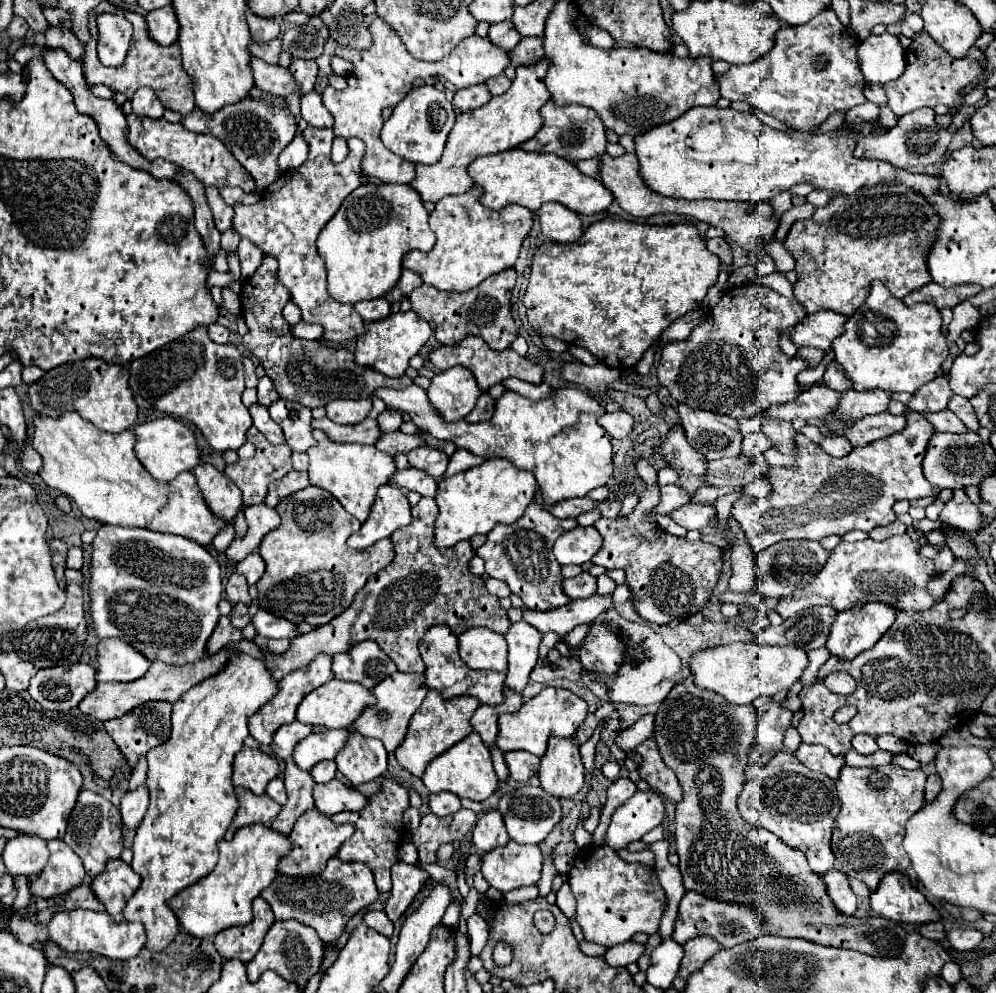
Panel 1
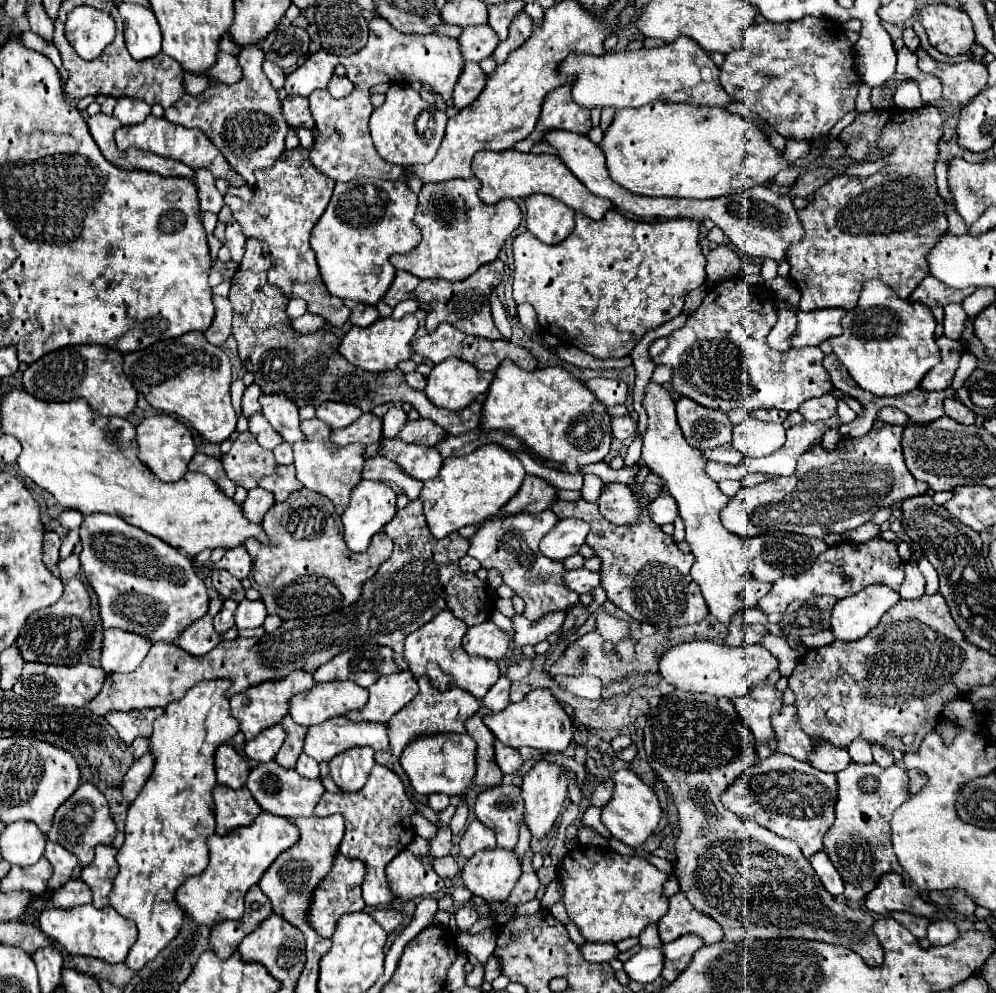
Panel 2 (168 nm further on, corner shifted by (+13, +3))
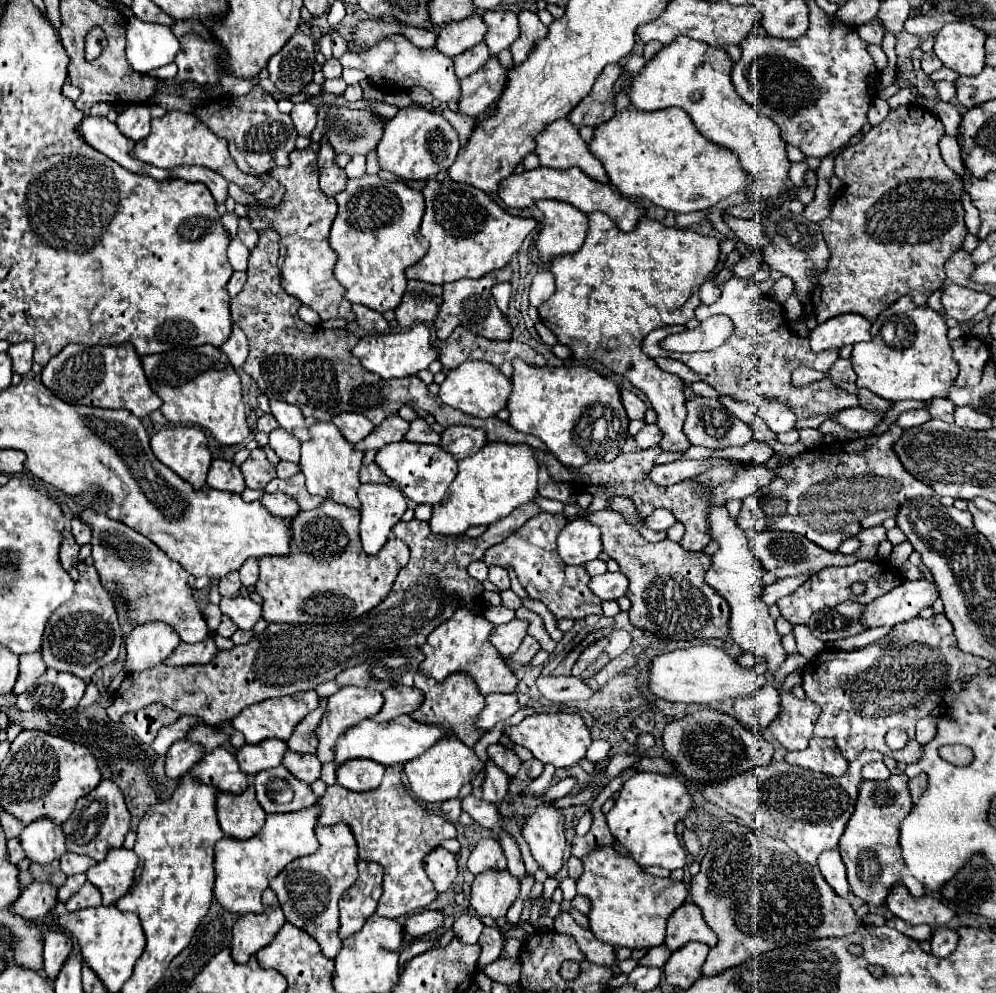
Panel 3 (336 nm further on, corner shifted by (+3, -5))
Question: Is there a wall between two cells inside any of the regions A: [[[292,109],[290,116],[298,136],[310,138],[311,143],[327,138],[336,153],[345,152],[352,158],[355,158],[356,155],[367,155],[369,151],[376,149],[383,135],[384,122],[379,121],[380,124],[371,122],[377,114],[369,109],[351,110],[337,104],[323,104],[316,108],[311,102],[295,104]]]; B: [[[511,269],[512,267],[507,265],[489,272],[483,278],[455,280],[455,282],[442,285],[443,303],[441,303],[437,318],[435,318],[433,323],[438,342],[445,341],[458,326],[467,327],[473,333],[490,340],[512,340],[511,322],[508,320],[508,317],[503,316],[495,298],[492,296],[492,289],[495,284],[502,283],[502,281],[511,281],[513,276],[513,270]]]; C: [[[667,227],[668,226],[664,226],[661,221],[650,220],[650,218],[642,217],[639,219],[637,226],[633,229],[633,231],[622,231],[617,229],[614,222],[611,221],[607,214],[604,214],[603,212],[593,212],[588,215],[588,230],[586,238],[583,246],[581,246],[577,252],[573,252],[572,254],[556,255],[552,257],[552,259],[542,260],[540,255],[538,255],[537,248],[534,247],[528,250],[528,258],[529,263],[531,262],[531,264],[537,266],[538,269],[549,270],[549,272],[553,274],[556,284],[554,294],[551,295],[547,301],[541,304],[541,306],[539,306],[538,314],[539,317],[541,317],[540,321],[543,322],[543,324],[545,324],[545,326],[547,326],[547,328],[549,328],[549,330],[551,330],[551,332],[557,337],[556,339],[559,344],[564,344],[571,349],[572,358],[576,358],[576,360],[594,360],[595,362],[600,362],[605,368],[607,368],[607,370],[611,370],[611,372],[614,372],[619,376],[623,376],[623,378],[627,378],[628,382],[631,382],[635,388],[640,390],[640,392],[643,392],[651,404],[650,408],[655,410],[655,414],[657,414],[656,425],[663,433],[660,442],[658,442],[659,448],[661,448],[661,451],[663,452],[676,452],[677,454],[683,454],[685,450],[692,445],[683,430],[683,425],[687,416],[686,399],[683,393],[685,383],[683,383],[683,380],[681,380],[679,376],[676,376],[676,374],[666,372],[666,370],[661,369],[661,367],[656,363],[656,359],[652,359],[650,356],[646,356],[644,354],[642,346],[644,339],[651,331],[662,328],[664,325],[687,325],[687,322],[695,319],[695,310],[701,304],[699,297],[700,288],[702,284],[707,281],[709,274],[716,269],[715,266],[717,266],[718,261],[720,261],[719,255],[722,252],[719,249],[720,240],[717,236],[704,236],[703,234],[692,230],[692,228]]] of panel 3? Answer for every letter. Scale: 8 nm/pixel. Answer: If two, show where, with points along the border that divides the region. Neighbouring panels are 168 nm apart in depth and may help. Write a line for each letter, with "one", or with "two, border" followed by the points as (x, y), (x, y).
A: two, border (318, 108), (316, 125), (307, 136)
B: one
C: one

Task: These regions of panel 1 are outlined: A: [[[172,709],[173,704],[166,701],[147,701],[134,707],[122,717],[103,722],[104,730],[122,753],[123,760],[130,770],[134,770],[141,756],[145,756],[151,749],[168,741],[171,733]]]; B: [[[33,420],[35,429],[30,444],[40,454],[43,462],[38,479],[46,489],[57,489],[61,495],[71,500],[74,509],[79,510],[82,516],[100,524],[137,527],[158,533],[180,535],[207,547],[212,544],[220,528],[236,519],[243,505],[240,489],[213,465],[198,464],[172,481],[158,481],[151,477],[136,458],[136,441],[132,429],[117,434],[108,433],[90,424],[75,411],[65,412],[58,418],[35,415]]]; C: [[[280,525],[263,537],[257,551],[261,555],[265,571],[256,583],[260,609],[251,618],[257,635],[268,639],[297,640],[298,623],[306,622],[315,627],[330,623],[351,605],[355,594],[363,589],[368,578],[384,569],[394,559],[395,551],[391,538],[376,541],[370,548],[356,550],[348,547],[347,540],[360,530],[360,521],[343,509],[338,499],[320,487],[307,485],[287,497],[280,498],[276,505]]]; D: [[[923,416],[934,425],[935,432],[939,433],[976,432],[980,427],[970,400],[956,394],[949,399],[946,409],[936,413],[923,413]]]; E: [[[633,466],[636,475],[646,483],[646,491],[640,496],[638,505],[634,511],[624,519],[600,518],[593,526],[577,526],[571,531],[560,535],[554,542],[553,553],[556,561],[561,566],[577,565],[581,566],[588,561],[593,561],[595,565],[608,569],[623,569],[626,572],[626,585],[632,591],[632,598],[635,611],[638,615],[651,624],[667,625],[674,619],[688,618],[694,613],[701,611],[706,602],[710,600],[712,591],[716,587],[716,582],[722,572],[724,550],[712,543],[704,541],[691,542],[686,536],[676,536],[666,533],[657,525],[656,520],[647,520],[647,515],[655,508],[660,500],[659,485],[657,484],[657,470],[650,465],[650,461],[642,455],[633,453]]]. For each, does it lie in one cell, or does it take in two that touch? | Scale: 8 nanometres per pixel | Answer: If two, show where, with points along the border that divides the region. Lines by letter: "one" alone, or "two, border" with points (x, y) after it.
A: one
B: two, border (191, 471), (207, 508), (217, 518), (228, 522)
C: two, border (260, 608), (279, 616), (297, 623)
D: two, border (946, 408), (949, 408), (969, 429)
E: two, border (592, 526), (599, 533), (602, 540), (601, 547), (592, 557), (593, 560)

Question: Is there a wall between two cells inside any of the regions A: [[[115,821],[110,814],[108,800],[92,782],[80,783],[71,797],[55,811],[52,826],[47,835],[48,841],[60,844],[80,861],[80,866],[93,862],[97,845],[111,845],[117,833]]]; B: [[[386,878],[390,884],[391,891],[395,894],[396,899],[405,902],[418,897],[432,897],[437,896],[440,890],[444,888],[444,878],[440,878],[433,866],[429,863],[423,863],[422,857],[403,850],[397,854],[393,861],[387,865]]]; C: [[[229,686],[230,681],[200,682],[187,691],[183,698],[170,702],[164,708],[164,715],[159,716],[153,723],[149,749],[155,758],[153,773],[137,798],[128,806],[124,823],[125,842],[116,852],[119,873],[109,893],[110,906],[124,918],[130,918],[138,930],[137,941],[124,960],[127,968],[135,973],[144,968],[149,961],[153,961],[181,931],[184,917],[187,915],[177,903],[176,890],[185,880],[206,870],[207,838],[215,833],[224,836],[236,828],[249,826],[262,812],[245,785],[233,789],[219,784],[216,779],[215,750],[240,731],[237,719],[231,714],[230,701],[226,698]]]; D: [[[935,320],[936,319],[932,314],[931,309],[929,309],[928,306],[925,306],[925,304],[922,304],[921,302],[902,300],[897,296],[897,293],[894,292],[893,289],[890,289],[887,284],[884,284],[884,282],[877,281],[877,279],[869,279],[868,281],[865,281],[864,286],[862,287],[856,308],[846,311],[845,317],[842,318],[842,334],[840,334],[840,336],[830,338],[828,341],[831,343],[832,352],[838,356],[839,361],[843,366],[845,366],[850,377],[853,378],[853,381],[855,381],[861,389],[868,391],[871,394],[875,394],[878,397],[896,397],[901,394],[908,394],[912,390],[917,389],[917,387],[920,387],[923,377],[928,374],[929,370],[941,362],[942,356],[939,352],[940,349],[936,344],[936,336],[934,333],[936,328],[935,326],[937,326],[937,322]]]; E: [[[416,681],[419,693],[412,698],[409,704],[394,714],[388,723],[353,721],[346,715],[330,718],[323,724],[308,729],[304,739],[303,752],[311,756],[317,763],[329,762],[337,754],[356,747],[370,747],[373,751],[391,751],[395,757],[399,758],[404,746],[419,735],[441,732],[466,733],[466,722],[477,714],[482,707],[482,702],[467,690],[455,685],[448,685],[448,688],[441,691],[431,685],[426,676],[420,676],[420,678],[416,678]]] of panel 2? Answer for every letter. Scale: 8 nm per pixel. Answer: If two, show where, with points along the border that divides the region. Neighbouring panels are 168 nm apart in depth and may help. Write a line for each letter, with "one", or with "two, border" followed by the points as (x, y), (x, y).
A: one
B: one
C: two, border (218, 783), (211, 791), (216, 832)
D: one
E: two, border (388, 723), (387, 735), (390, 750)

